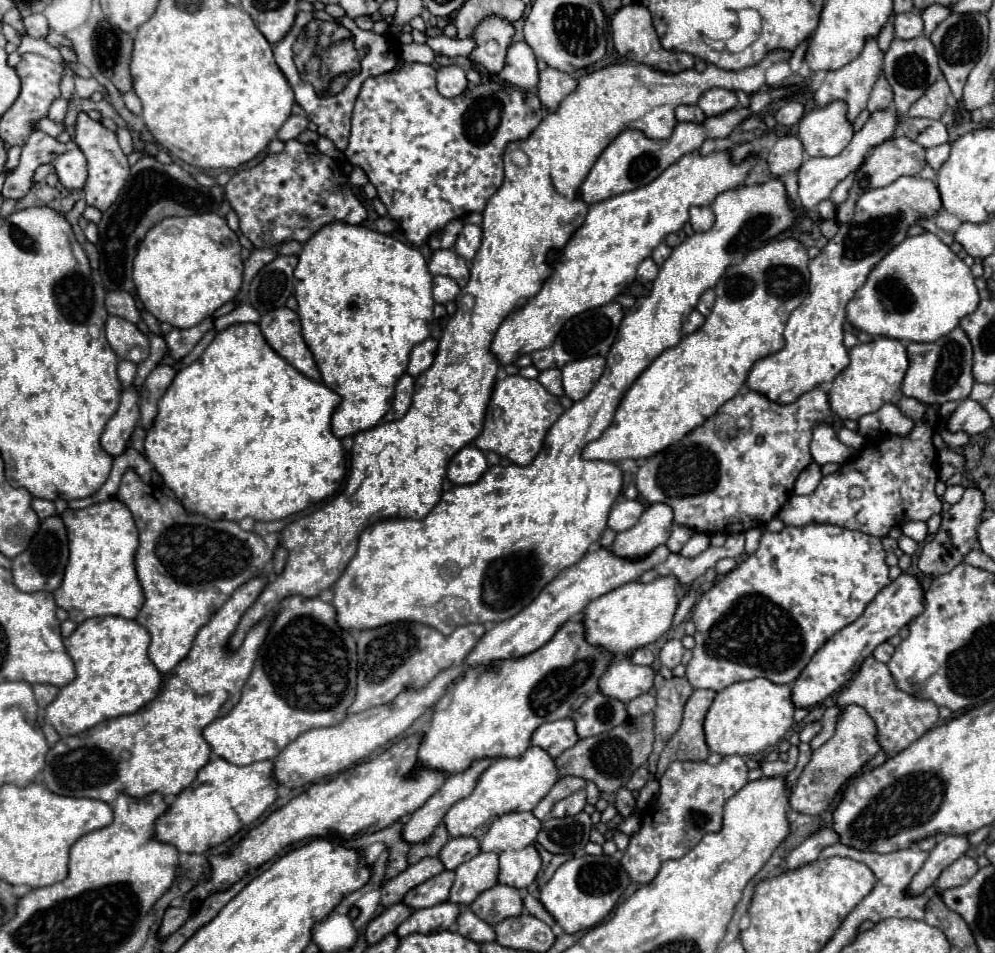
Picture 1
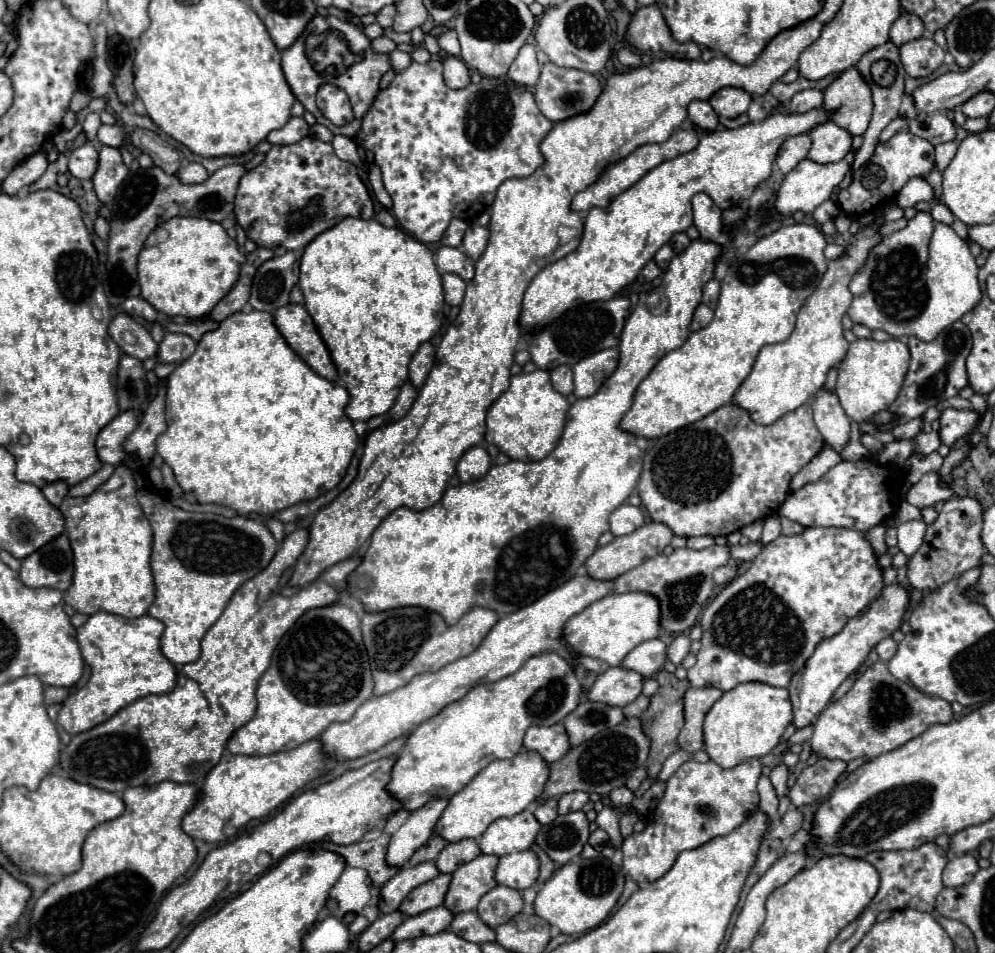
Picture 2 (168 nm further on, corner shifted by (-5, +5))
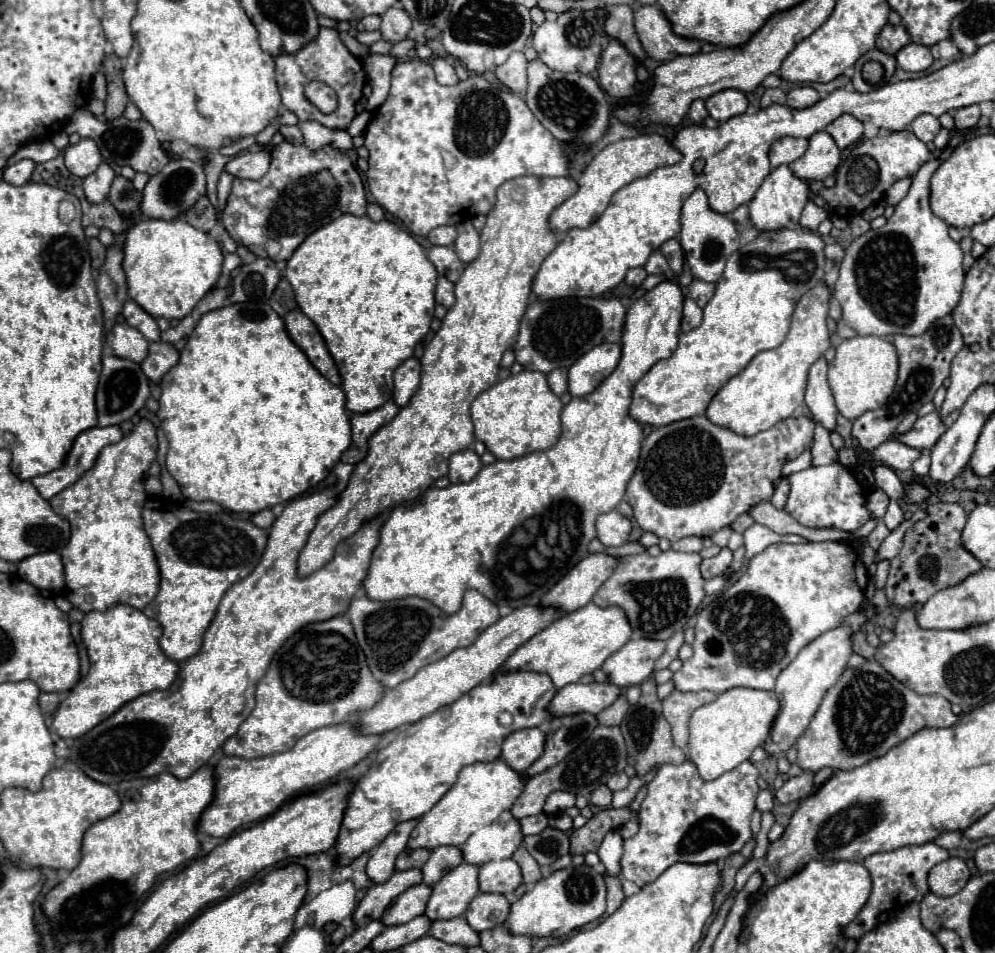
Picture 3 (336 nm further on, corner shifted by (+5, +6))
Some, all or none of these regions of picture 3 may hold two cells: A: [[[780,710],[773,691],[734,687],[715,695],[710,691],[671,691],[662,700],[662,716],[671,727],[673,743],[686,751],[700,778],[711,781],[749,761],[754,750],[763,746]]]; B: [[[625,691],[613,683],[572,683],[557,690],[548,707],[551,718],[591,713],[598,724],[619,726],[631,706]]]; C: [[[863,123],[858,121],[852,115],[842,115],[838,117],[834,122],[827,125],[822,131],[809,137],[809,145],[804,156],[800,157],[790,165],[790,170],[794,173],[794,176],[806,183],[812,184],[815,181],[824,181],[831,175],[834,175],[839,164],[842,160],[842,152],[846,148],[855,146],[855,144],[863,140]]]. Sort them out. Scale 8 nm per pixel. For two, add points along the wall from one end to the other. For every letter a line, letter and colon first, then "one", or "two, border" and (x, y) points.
A: two, border (717, 698), (702, 704), (690, 716), (686, 750)
B: two, border (622, 689), (619, 695), (595, 716)
C: two, border (823, 130), (830, 136), (841, 153)

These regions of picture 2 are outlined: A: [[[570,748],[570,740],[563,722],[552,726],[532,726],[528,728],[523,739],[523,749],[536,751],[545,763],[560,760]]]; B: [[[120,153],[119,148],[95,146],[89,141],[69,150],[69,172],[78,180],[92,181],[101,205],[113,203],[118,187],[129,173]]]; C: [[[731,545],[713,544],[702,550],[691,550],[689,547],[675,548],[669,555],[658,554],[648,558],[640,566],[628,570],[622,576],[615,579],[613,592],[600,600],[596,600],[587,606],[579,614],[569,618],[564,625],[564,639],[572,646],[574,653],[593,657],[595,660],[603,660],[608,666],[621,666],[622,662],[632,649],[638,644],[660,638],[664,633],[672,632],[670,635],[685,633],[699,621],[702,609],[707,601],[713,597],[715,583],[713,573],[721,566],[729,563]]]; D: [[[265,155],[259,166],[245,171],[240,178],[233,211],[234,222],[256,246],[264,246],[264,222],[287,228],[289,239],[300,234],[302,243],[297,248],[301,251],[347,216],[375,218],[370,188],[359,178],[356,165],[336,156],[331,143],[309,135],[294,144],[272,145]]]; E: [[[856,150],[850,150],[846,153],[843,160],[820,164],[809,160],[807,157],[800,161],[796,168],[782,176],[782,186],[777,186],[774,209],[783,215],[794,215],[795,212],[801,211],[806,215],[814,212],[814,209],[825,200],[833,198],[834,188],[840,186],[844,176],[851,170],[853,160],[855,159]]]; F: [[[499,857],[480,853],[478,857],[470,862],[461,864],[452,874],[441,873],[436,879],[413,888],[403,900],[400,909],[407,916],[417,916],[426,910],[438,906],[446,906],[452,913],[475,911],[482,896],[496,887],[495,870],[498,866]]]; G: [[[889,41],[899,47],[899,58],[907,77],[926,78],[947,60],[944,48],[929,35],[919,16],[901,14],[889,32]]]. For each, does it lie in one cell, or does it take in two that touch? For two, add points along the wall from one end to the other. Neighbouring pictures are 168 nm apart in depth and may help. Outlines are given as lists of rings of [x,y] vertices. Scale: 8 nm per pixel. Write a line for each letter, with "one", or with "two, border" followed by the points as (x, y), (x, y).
A: one
B: two, border (98, 146), (97, 167), (91, 179)
C: two, border (613, 592), (647, 591), (652, 594), (659, 601), (659, 621), (663, 631)
D: one
E: one
F: two, border (451, 874), (447, 889), (443, 904)
G: two, border (926, 35), (910, 39), (898, 46)

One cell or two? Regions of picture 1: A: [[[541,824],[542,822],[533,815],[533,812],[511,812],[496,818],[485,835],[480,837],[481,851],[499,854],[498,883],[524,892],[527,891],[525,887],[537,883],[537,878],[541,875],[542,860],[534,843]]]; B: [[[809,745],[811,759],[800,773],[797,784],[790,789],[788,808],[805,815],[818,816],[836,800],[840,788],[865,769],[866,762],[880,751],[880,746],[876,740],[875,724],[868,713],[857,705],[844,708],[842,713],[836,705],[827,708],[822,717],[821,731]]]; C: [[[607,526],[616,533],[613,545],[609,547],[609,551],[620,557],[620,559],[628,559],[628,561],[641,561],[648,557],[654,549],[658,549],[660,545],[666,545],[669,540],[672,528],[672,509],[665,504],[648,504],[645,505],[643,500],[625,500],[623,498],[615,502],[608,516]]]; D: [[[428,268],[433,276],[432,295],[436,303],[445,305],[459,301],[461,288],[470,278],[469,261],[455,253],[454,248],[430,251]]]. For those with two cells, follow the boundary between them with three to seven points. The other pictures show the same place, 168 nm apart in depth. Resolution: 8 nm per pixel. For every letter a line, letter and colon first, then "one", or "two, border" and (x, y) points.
A: two, border (533, 845), (528, 844), (517, 849), (509, 848), (499, 854)
B: two, border (840, 712), (837, 716), (832, 735), (812, 751)
C: two, border (646, 505), (632, 526), (616, 533)
D: two, border (433, 276), (435, 274), (450, 276), (460, 288)

